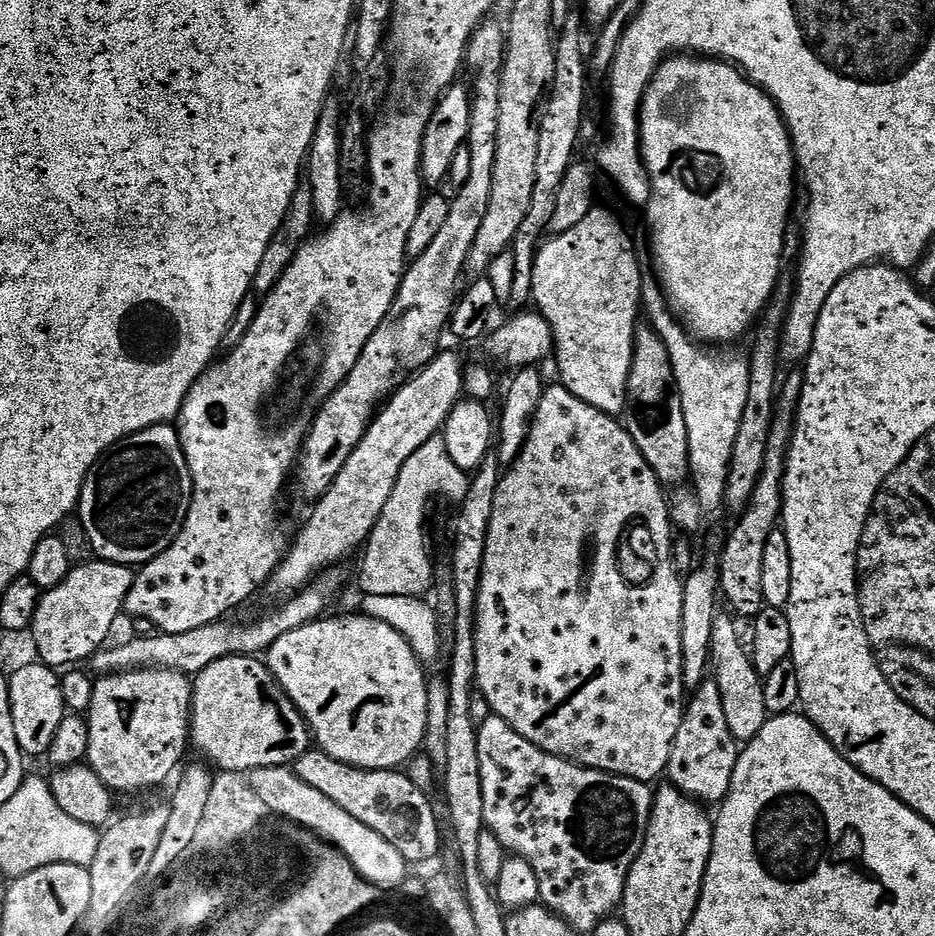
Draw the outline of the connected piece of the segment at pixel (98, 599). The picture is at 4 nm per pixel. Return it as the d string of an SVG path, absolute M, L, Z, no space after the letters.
M92 558L89 564L77 563L58 586L47 589L41 595L31 626L40 660L57 670L91 661L109 643L108 635L124 612L124 599L133 579L129 565Z

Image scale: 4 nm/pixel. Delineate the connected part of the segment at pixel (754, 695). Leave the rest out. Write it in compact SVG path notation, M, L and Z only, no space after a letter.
M717 615L714 622L710 668L714 673L718 694L722 694L722 710L726 714L726 726L730 726L730 734L738 742L747 742L755 738L758 730L762 730L770 713L766 710L764 681L758 670L754 670L745 641L744 644L740 641L740 632L735 624L737 621L731 615L724 615Z

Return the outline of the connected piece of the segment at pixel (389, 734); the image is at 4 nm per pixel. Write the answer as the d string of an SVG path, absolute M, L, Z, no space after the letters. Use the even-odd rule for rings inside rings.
M357 614L358 616L332 616L325 615L319 620L311 620L306 626L298 626L298 630L290 630L290 634L282 634L278 642L268 647L266 663L268 669L274 674L274 678L286 690L286 694L294 702L297 710L304 715L304 721L312 734L312 739L318 745L319 751L324 752L330 758L334 758L343 764L349 764L352 768L386 768L399 769L400 764L407 765L421 751L424 735L426 734L426 714L428 713L428 681L424 676L425 665L421 663L414 650L411 649L406 638L394 630L386 622L376 620L372 616Z

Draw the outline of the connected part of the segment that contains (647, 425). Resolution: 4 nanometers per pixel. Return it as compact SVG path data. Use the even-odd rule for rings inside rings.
M637 323L633 346L633 364L630 366L628 401L622 413L624 428L634 438L634 446L642 450L642 458L654 470L661 485L680 486L689 479L688 431L682 414L682 402L676 392L676 379L666 350L655 327Z

